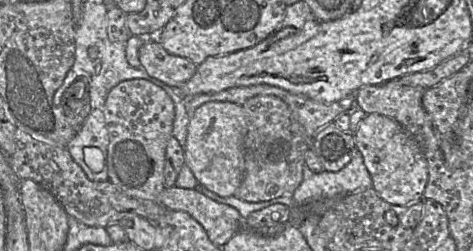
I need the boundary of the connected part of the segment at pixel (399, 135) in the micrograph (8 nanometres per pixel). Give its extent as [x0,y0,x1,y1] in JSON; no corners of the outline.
[354,114,428,206]

